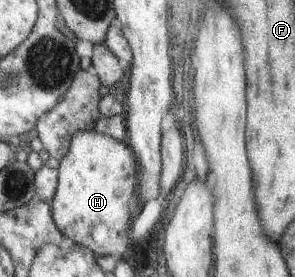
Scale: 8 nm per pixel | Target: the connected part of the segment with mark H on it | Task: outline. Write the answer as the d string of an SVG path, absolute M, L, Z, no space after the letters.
M79 131L74 135L74 139L71 141L70 151L65 158L60 159L58 167L58 186L51 200L50 206L52 208L52 219L58 230L64 235L67 242L79 244L82 247L87 247L93 253L101 253L103 255L121 255L127 251L129 247L129 237L127 237L127 229L129 229L129 217L131 217L131 207L129 203L133 201L133 191L135 191L135 185L137 185L137 177L135 177L135 161L133 161L133 155L127 145L121 145L119 139L113 139L109 135L103 135L103 133L97 133L97 131Z

